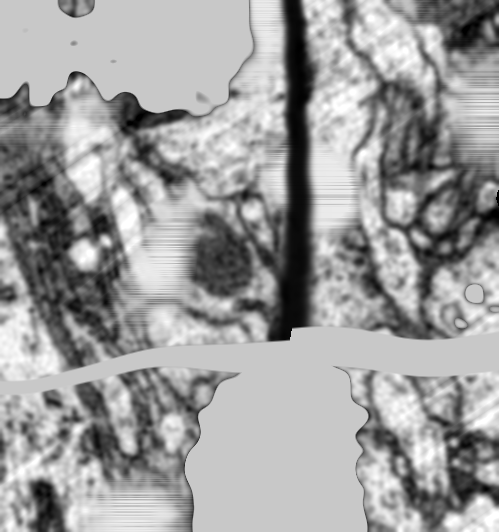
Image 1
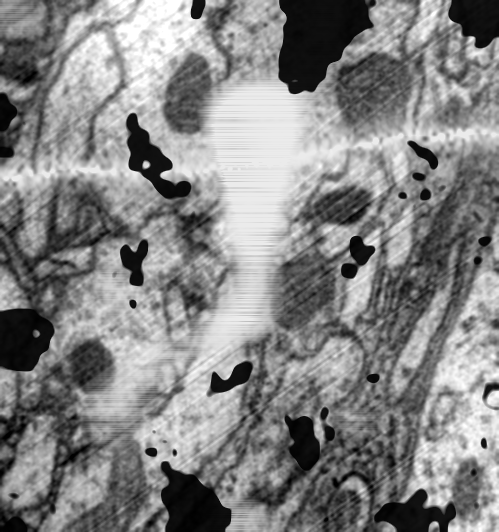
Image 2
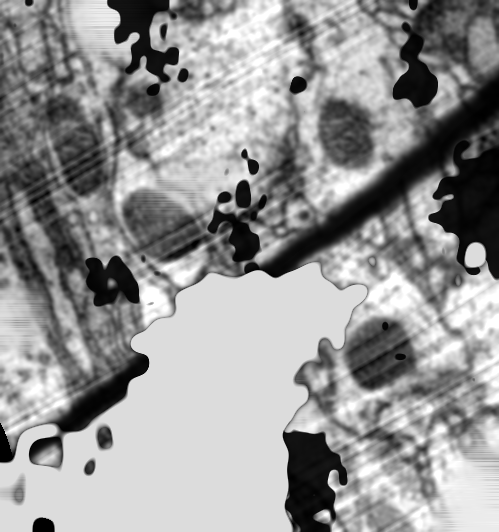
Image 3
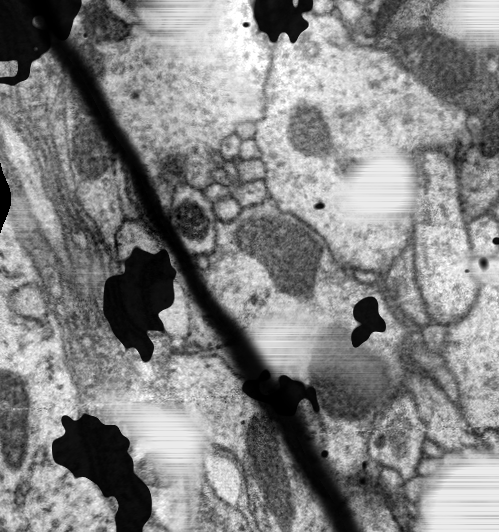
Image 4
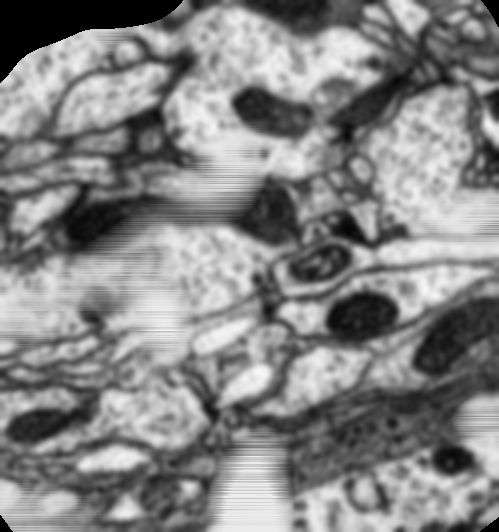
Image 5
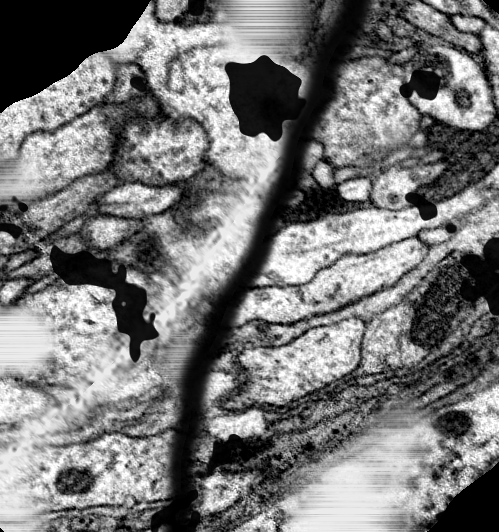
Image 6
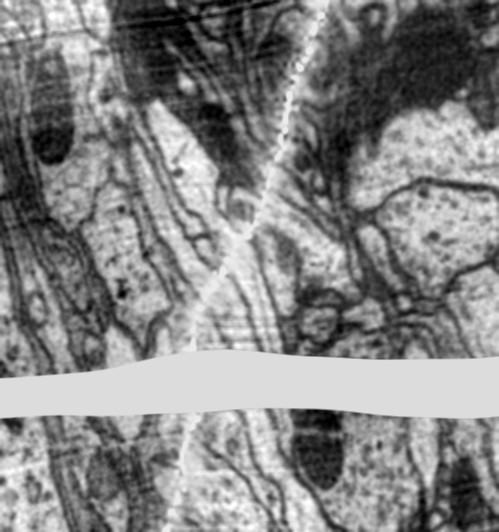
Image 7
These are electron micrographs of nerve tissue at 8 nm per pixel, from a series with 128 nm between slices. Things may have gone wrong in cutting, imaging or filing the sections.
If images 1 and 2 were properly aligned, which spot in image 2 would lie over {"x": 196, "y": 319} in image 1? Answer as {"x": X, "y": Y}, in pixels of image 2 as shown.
{"x": 320, "y": 333}

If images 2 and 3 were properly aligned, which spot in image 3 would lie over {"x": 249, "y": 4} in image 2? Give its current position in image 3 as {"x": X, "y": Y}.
{"x": 270, "y": 19}

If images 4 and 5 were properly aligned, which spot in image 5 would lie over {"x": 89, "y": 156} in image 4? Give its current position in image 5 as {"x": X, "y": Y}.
{"x": 436, "y": 354}

